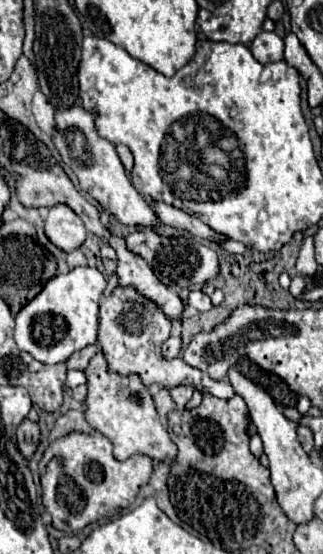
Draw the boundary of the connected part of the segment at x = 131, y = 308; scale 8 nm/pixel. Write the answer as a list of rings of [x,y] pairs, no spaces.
[[[117,286],[109,298],[101,300],[99,342],[101,342],[101,350],[109,370],[121,376],[137,374],[145,386],[157,384],[163,388],[173,388],[173,386],[185,384],[219,398],[231,398],[235,394],[233,386],[211,380],[205,372],[187,366],[183,360],[177,360],[177,358],[167,360],[161,356],[161,344],[169,338],[169,330],[171,330],[171,320],[165,318],[159,312],[159,308],[153,302],[145,300],[135,288]]]

